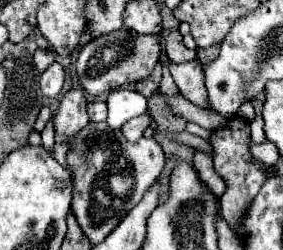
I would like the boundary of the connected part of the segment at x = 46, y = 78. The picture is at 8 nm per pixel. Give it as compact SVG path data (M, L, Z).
M54 62L46 72L42 72L40 76L40 88L46 96L56 96L60 90L62 90L62 84L64 84L64 70L58 62Z

